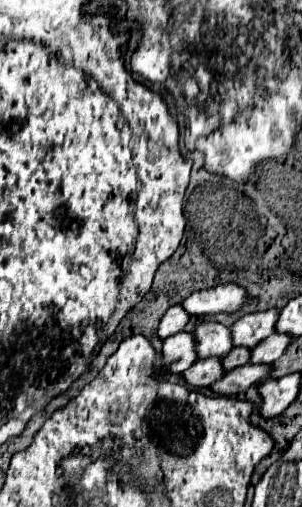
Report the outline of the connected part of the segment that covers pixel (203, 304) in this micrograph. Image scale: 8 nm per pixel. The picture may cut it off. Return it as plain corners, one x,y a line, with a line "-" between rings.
223,283
211,289
201,289
191,293
181,305
189,315
213,315
213,313
237,313
241,305
249,301
243,285

